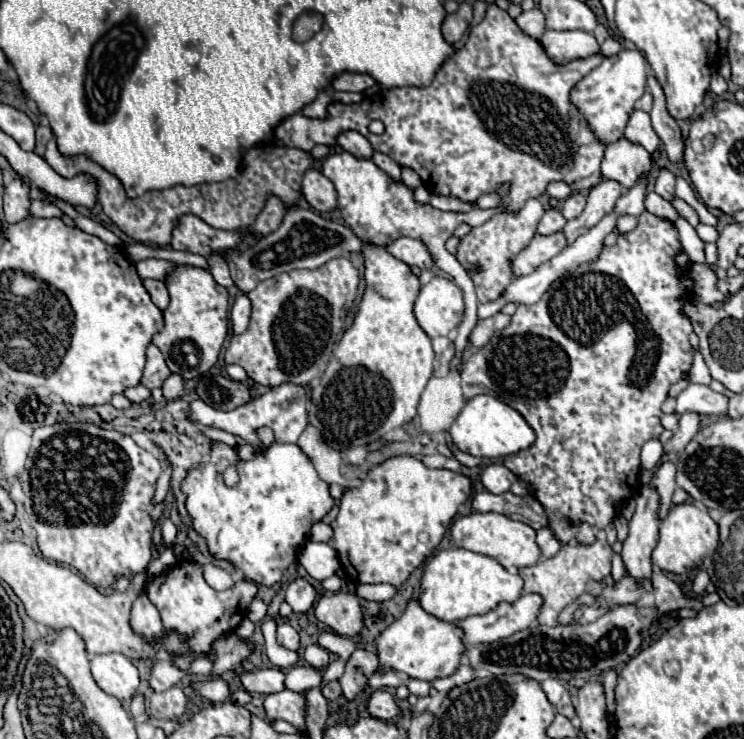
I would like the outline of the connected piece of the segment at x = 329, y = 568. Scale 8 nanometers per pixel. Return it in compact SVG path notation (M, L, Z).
M306 542L298 554L298 562L316 580L326 580L340 568L336 550L324 542Z

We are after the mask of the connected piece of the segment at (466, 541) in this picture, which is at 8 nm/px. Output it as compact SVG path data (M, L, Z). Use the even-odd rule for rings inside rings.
M476 512L470 516L458 518L452 526L452 544L466 548L466 550L472 550L472 552L478 552L478 554L484 554L484 556L490 556L496 562L500 562L506 570L536 566L542 558L540 548L536 544L534 528L530 528L524 522L506 518L502 514L492 514L492 512L488 512L488 514Z

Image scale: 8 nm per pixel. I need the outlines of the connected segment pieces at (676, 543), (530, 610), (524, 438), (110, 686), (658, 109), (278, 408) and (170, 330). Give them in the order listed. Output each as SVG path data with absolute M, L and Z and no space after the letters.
M684 502L674 506L662 520L660 540L652 552L652 562L660 566L664 572L682 574L682 568L684 570L694 568L706 554L712 554L716 546L718 546L718 524L704 510L696 508L690 502Z
M524 594L516 602L500 602L494 610L482 616L470 616L458 626L464 630L466 644L496 642L526 630L538 616L544 598L540 594Z
M480 394L480 396L474 396L472 400L468 400L466 406L456 416L456 420L452 422L448 432L450 432L452 442L462 452L468 452L476 458L488 458L488 460L516 454L516 452L528 448L536 438L534 430L528 426L528 422L524 420L524 416L520 412L516 412L508 404L500 402L498 398L486 396L486 394Z
M98 654L90 660L90 672L96 684L120 702L138 692L138 670L124 654Z
M654 76L648 78L648 90L654 96L654 106L650 112L652 118L652 126L670 158L670 162L680 162L682 154L684 154L684 138L680 134L680 126L678 122L670 116L670 112L666 110L666 100L664 100L664 92L658 84L658 80Z
M280 384L280 386L274 386L270 388L268 392L264 392L262 396L234 408L232 412L224 412L224 410L214 410L212 406L200 402L200 400L194 400L190 406L192 406L192 420L204 424L204 426L212 426L212 428L220 428L220 430L226 430L230 434L236 434L236 436L242 436L256 452L266 452L266 446L260 442L258 438L258 428L262 426L268 426L274 430L274 436L276 436L276 442L296 442L298 436L302 434L302 430L306 428L308 424L308 416L306 416L306 390L298 384Z
M176 264L164 282L170 294L170 304L162 312L164 328L152 336L152 344L160 348L172 372L190 380L208 372L218 360L228 334L228 290L216 284L208 270L188 264Z

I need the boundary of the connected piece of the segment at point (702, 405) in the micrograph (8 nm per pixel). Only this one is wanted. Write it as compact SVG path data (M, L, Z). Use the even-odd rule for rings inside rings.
M690 382L680 396L676 398L678 414L686 412L696 412L696 414L720 414L728 406L728 398L724 394L718 394L710 390L710 386L704 384L694 384Z

